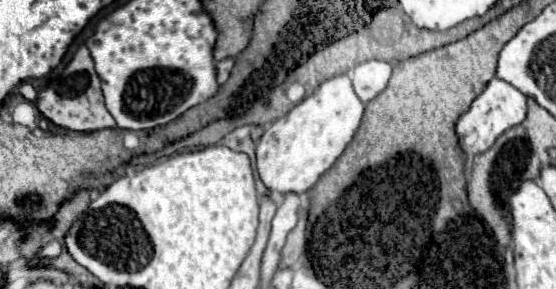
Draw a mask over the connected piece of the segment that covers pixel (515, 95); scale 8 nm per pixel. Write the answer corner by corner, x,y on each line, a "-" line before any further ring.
491,79
483,89
483,93
473,99
471,107
455,123
455,133
459,137
461,151
469,157
487,151
503,131
521,123
525,115
527,115
527,97
515,87
511,87
509,83
501,79

